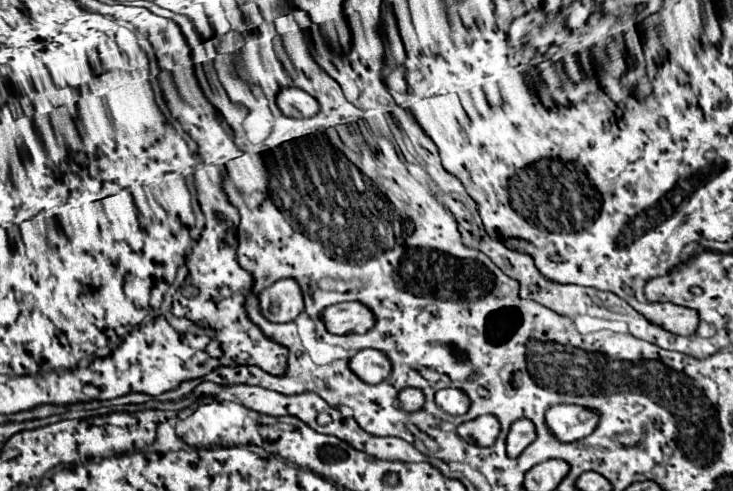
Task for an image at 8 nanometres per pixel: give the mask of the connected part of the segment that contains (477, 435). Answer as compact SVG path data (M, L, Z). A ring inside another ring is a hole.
M490 414L478 416L478 418L470 420L470 422L464 422L456 430L456 434L464 442L470 442L470 444L476 444L476 446L492 446L498 432L500 432L500 424Z

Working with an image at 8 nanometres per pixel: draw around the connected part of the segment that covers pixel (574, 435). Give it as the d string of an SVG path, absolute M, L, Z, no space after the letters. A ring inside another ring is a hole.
M558 404L546 412L546 426L560 442L576 442L588 436L598 424L598 414L574 406L574 404Z

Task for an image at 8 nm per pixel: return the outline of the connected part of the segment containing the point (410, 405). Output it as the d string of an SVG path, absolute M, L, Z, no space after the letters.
M404 388L398 394L398 400L400 400L400 408L404 412L416 412L424 406L424 394L418 388Z

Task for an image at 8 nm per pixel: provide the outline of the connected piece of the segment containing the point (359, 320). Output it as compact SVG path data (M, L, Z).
M342 302L328 306L326 310L322 310L322 320L330 334L340 334L340 336L350 332L364 334L374 324L372 312L360 302Z

